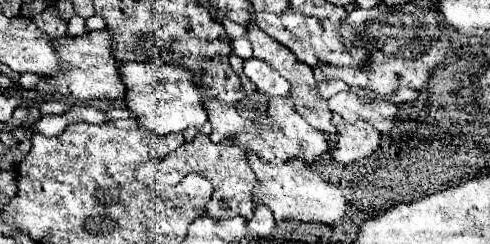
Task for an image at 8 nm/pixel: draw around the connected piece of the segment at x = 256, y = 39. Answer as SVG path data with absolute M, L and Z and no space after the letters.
M248 23L248 25L246 25L244 37L252 43L254 57L264 59L264 61L266 61L272 69L276 69L286 81L290 81L290 85L292 85L290 97L294 99L294 109L296 109L296 113L300 113L300 115L302 115L312 127L316 127L318 131L322 131L322 133L334 137L334 125L330 123L330 121L332 121L332 113L330 113L326 101L322 101L320 95L318 95L316 81L314 81L314 75L312 75L312 67L308 67L306 63L298 61L294 53L290 53L290 49L286 49L284 45L278 45L278 41L274 41L270 35L262 33L254 23Z

